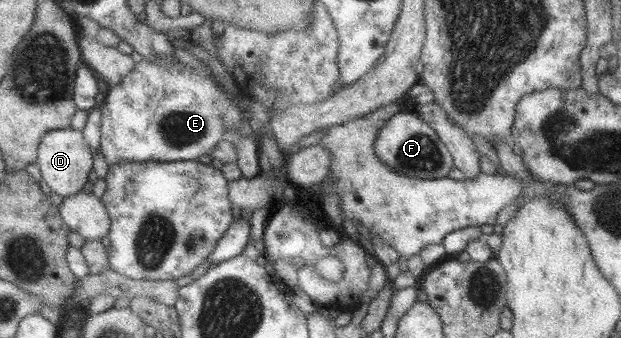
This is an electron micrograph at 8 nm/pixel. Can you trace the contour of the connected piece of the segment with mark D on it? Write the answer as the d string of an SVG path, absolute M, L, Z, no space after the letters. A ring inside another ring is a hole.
M67 128L51 130L42 135L36 150L36 167L40 170L41 180L58 196L72 196L80 191L92 167L90 146L84 142L81 131Z

